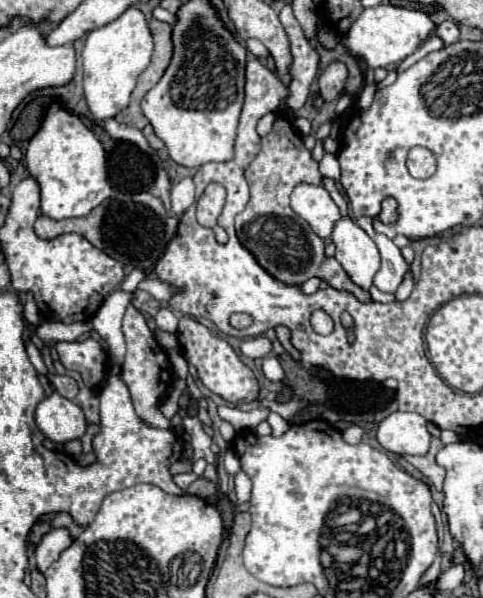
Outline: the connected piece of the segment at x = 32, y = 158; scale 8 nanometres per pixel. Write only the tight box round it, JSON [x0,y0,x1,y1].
[26,105,112,221]

